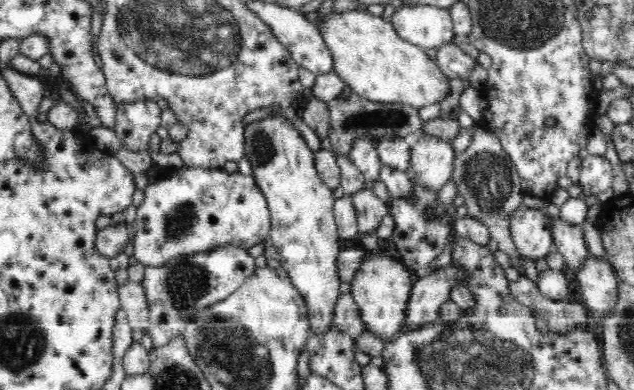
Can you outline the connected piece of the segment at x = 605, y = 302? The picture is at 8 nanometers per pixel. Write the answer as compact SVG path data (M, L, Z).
M590 252L588 259L578 270L577 281L587 310L593 312L597 321L605 318L616 307L618 282L612 266L599 260Z

